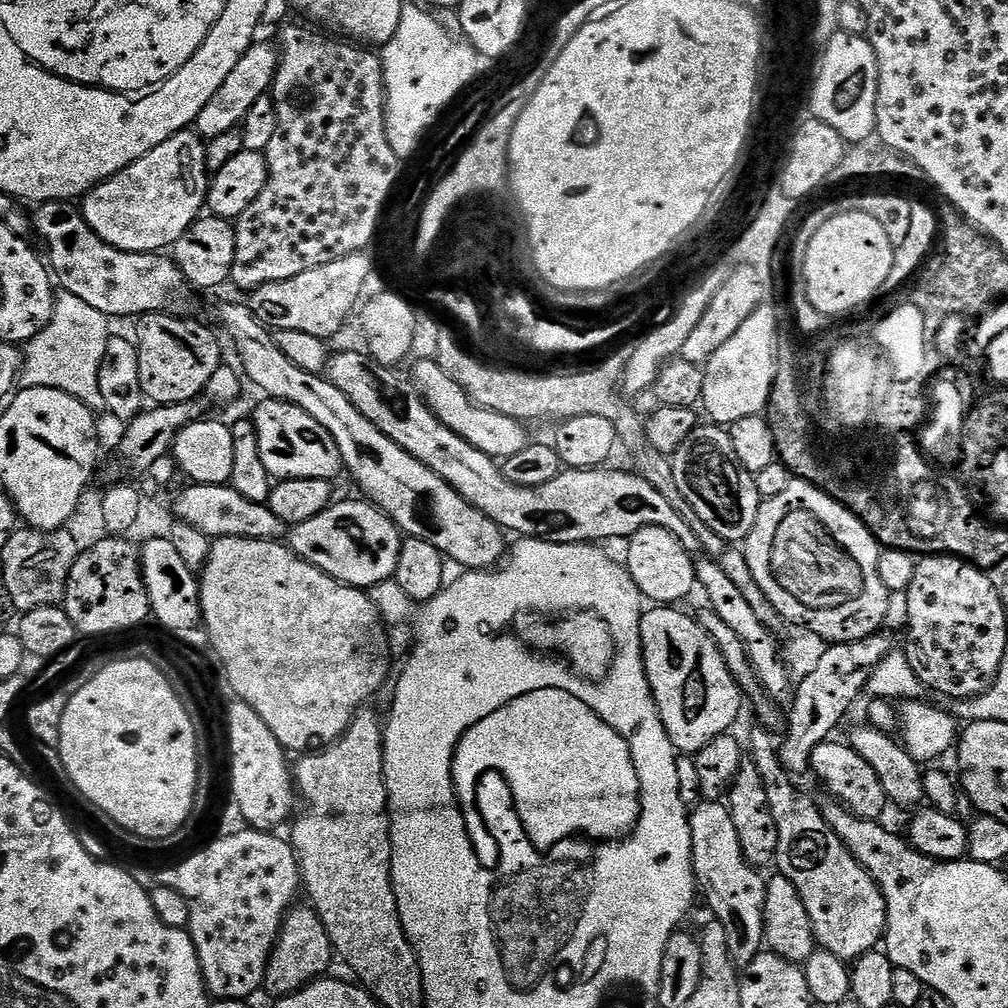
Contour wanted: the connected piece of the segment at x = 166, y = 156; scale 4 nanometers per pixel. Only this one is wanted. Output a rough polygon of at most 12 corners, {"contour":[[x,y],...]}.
{"contour":[[185,130],[82,200],[110,246],[163,253],[208,202]]}

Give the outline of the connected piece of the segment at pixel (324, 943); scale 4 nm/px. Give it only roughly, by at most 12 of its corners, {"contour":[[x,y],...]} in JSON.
{"contour":[[293,906],[264,975],[263,995],[293,996],[334,961],[322,918]]}

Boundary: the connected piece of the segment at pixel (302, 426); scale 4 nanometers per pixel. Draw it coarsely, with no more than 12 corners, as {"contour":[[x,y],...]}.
{"contour":[[261,399],[254,423],[273,481],[342,472],[326,426]]}

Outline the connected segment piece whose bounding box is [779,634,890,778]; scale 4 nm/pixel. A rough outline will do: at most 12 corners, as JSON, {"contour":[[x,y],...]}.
{"contour":[[884,634],[829,643],[799,680],[779,745],[789,776],[865,695]]}

